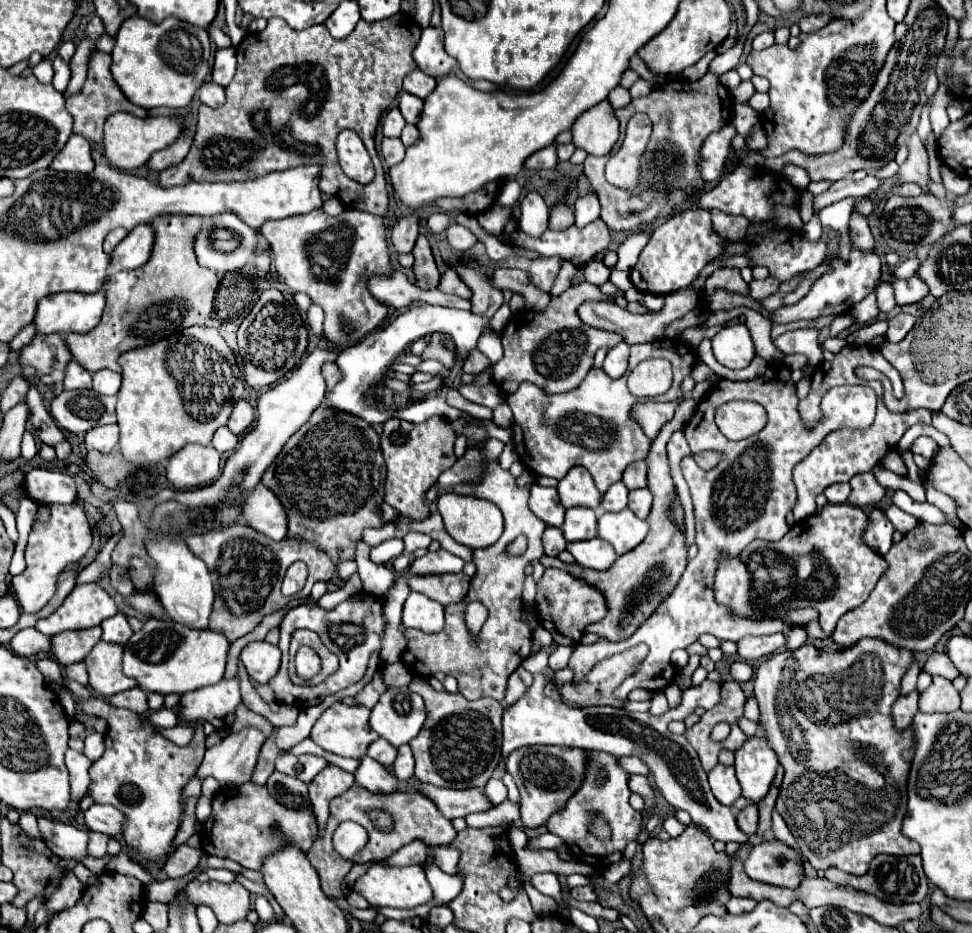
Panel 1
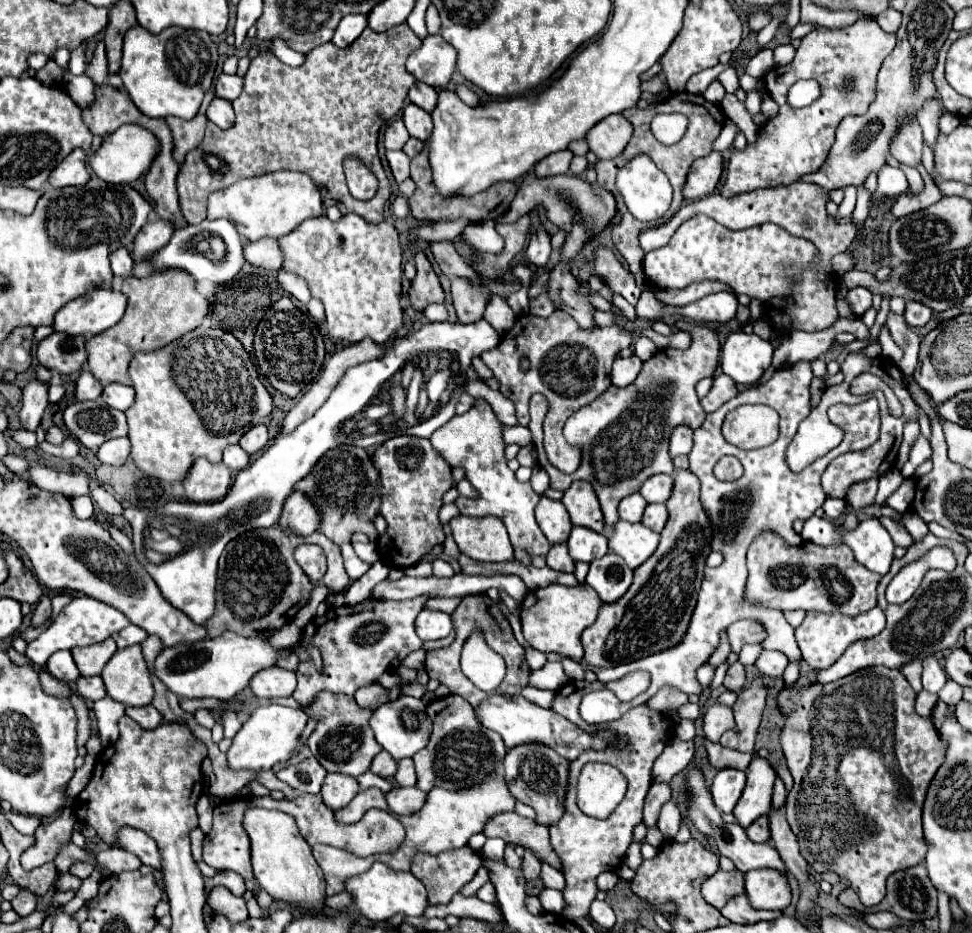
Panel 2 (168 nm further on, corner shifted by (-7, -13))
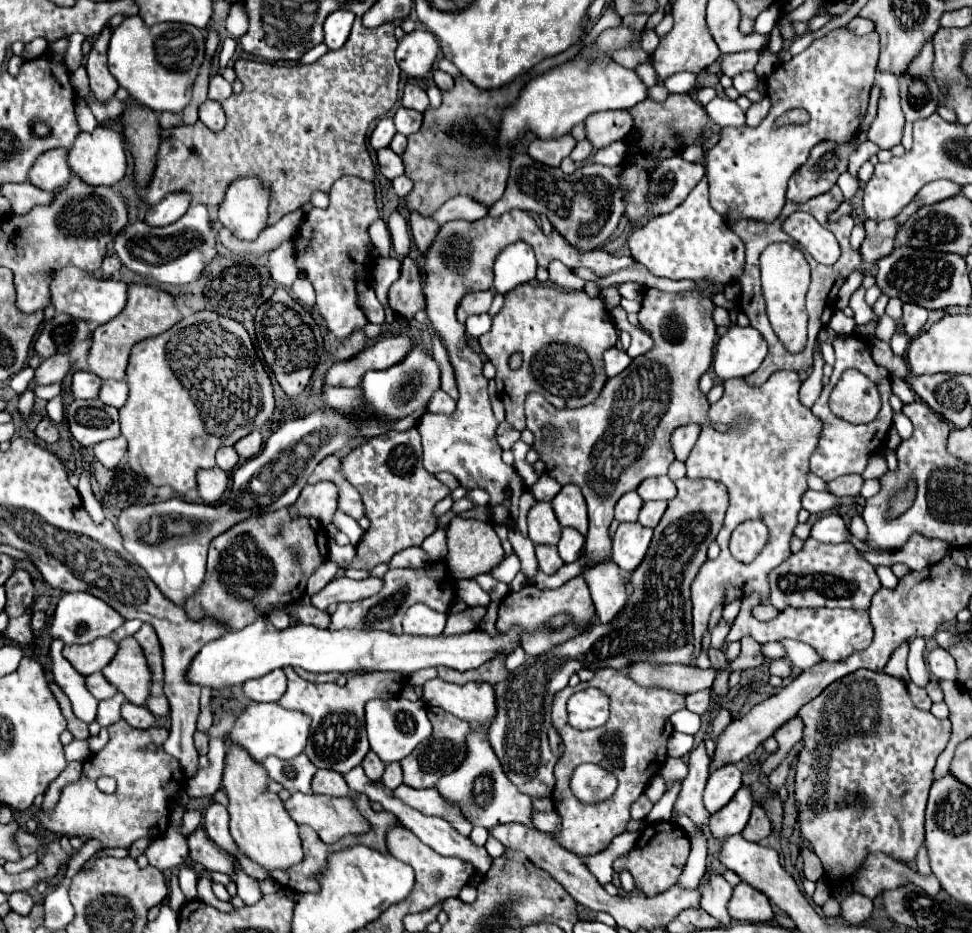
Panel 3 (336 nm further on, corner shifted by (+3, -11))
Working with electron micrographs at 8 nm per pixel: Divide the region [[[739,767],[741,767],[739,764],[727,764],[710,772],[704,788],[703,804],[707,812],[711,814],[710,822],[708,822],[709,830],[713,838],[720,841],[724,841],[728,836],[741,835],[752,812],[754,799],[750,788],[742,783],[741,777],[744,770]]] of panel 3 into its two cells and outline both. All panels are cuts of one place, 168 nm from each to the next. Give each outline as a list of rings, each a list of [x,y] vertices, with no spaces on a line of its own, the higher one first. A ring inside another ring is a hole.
[[[727,764],[709,773],[702,799],[709,814],[721,811],[743,787],[741,777],[744,770],[739,767],[739,764]]]
[[[743,785],[740,791],[721,811],[710,816],[709,830],[713,838],[724,841],[728,836],[740,834],[750,818],[754,799],[751,791]]]

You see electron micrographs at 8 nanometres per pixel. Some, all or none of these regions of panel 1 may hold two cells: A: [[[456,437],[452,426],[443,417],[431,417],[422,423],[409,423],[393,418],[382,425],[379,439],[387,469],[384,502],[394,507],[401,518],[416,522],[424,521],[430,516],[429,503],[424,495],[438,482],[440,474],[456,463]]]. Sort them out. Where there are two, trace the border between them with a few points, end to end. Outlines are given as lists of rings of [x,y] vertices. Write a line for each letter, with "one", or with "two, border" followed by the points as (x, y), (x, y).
A: one

